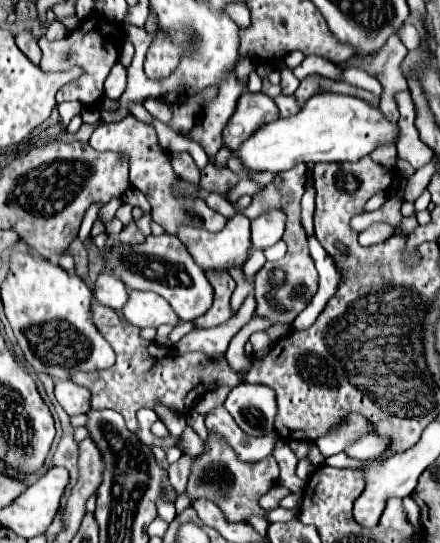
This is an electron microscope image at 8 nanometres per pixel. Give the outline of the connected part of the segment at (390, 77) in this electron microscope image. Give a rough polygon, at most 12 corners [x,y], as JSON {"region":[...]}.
{"region":[[397,35],[375,55],[375,65],[353,61],[383,85],[381,111],[397,123],[395,95],[409,91],[399,65],[407,55]]}

